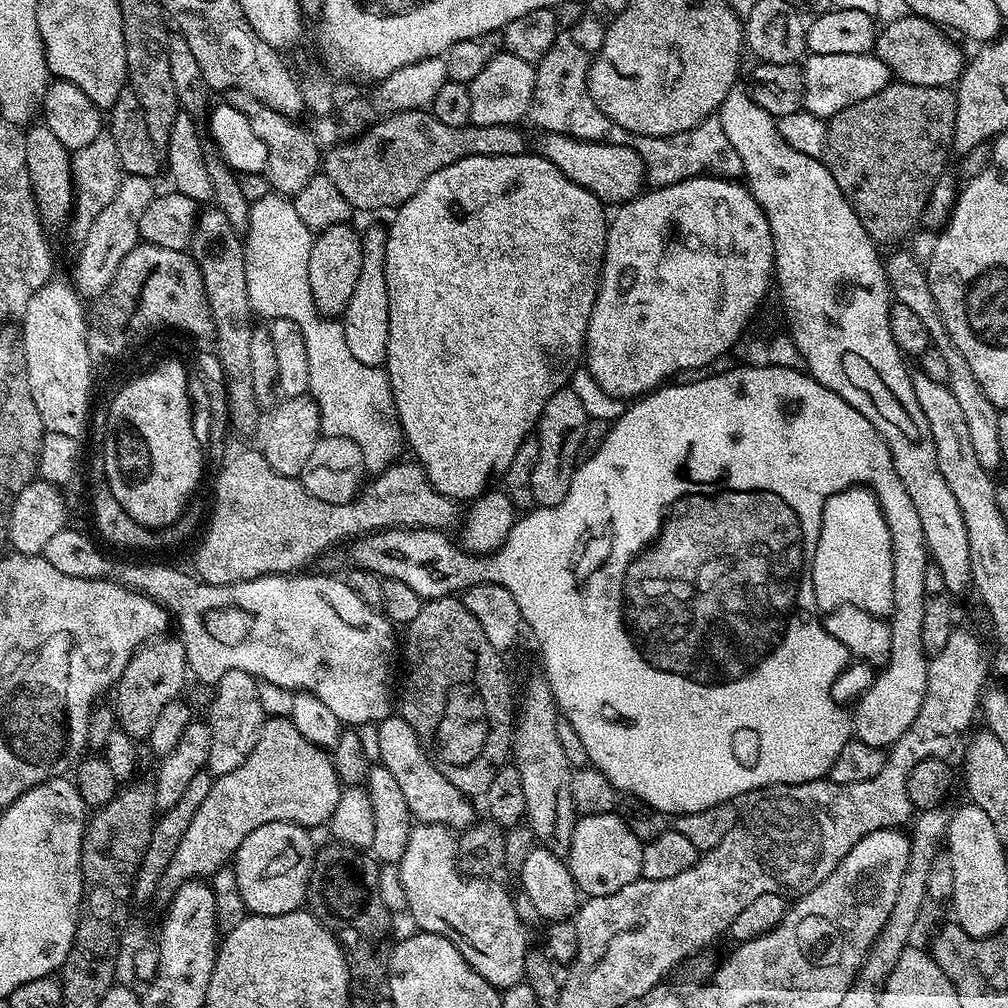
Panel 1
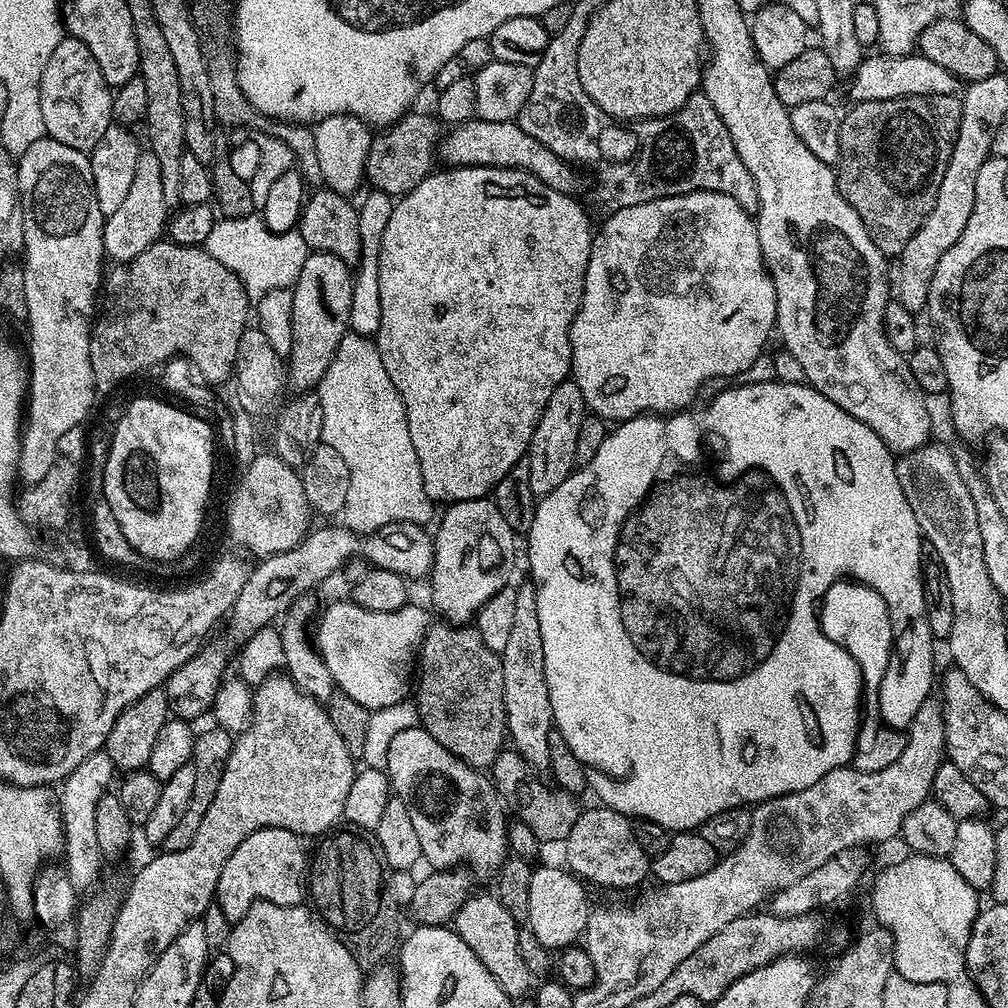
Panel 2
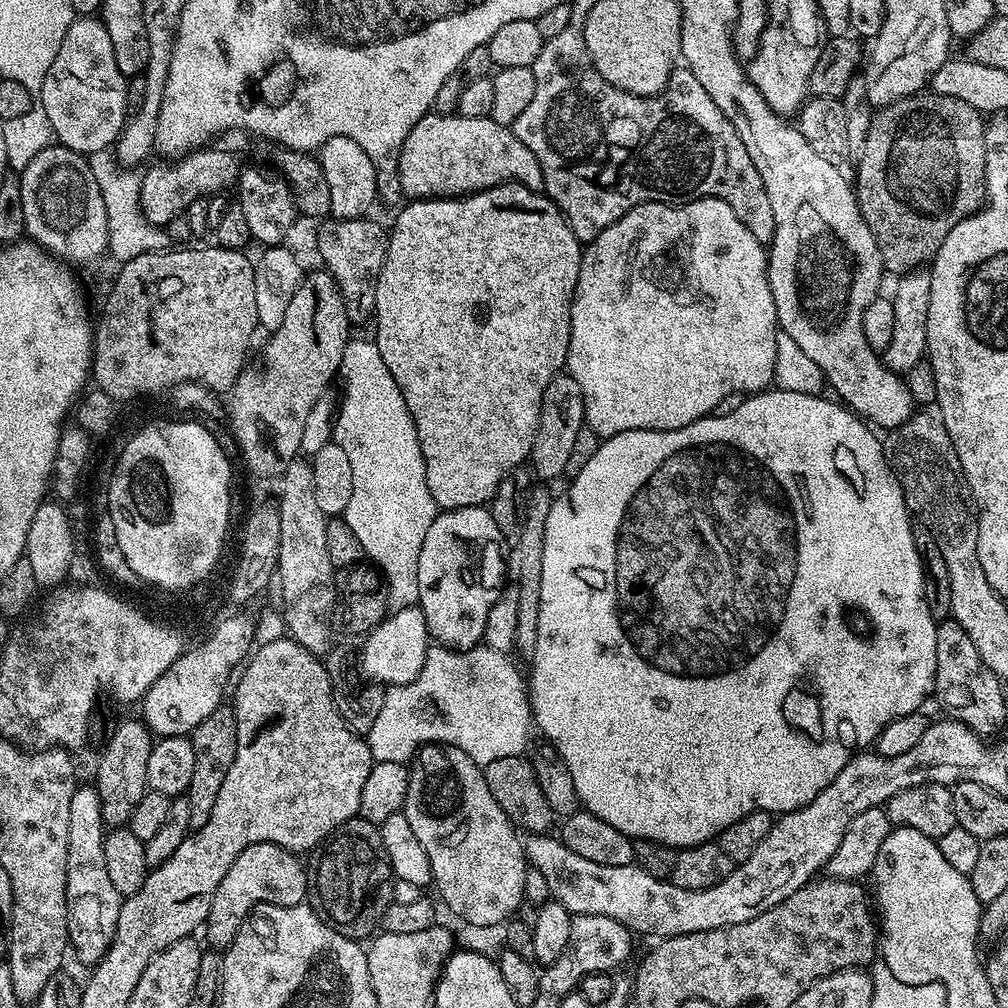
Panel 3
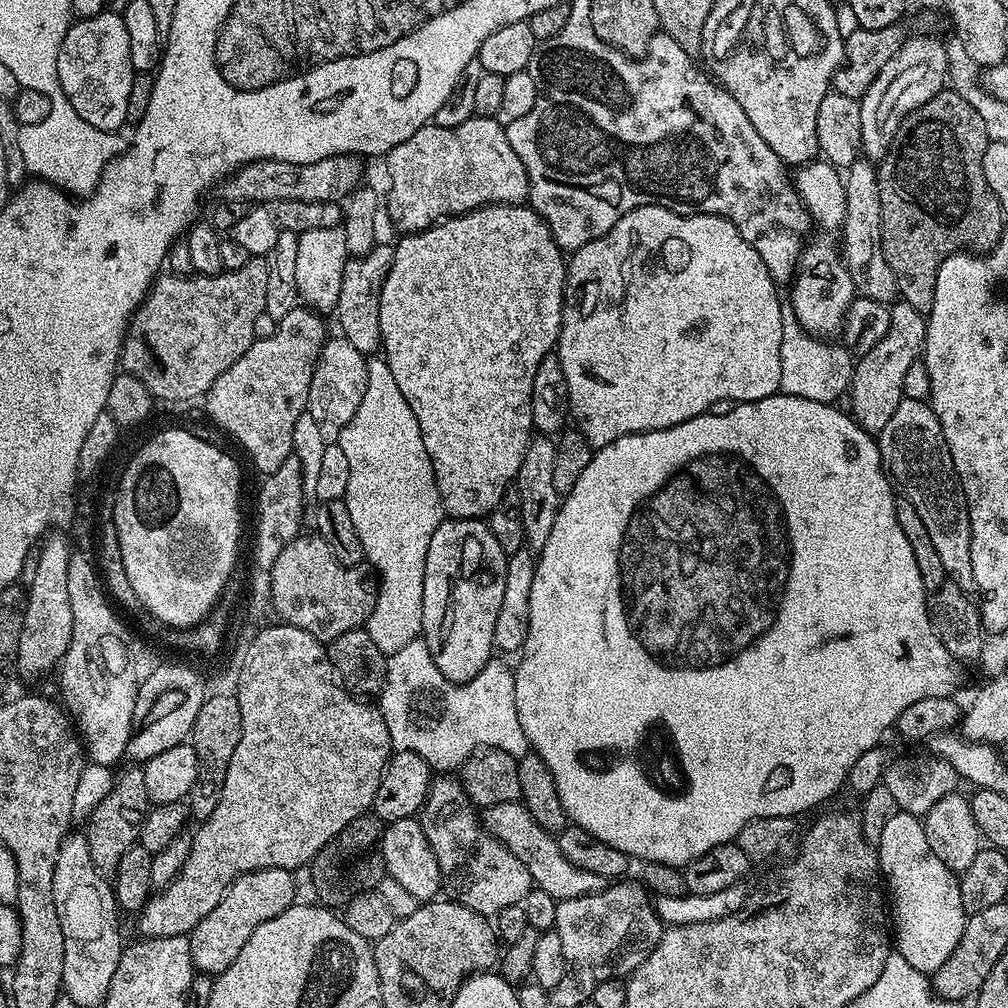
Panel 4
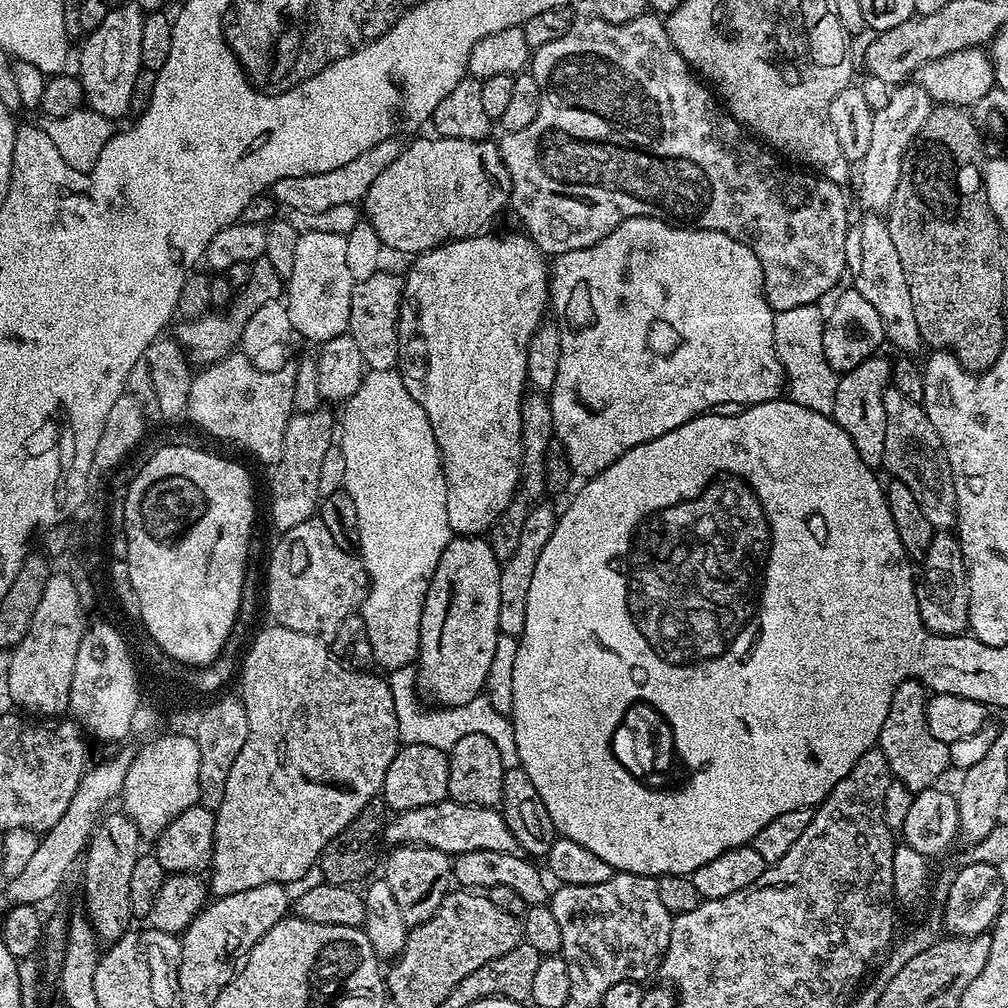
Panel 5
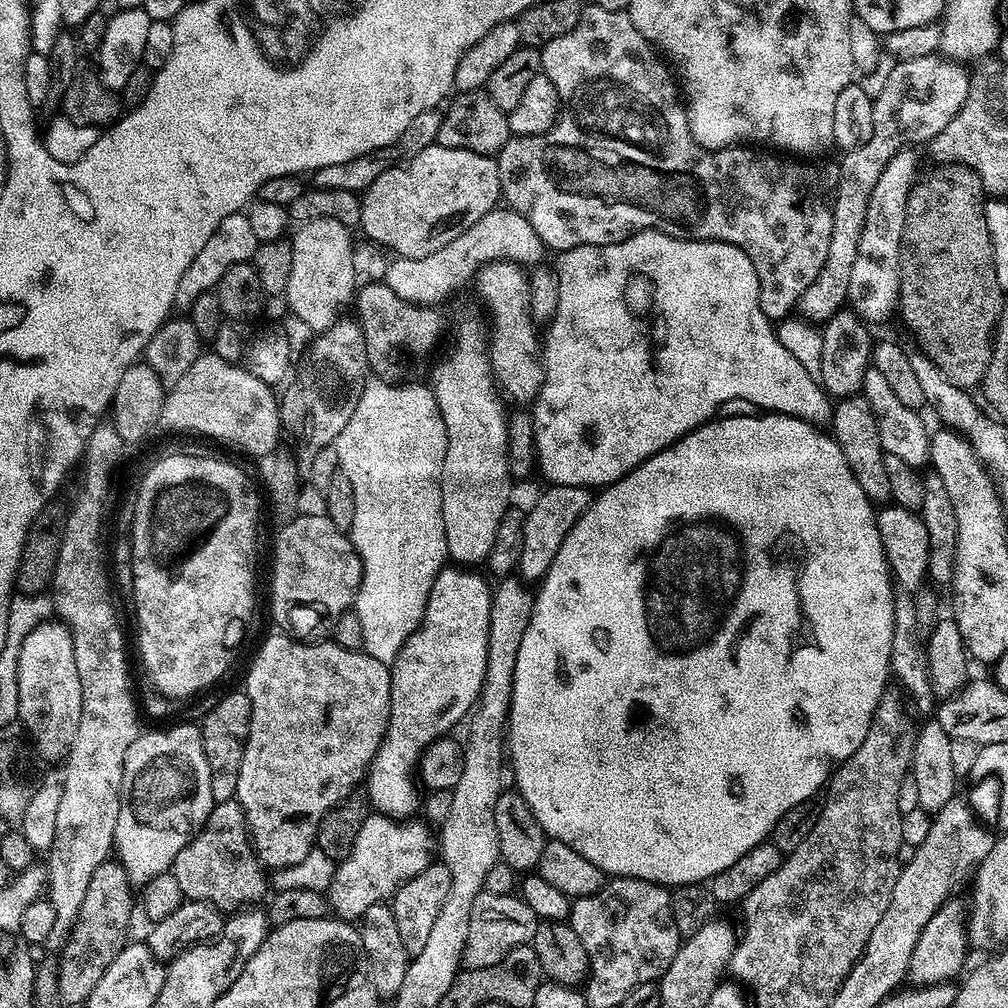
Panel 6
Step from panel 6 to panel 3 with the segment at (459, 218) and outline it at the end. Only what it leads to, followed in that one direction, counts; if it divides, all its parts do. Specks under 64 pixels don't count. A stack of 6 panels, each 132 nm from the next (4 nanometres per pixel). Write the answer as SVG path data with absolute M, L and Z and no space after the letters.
M459 114L423 116L404 133L398 162L400 190L414 200L443 200L468 196L499 184L521 184L543 192L544 179L538 158L518 142L511 127L494 122L491 116L466 118Z

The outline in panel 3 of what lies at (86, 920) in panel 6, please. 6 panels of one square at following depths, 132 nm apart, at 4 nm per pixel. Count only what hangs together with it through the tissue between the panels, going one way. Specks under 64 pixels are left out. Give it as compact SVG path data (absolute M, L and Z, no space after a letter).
M143 719L124 720L112 732L104 753L100 756L100 765L96 768L94 787L101 799L101 812L105 825L109 829L127 825L134 806L144 797L148 788L146 762L150 762L150 750L154 743L153 733L148 731Z

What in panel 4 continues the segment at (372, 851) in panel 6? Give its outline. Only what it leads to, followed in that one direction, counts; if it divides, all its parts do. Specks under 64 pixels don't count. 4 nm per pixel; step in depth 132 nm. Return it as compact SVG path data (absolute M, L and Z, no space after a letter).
M502 802L501 805L490 806L483 809L482 827L494 838L498 838L501 844L530 870L530 878L535 887L546 890L550 898L557 902L566 898L582 898L586 894L601 892L606 886L606 880L598 874L590 874L590 870L582 870L570 862L566 862L566 854L558 846L556 836L553 833L542 830L538 822L524 808L520 802Z

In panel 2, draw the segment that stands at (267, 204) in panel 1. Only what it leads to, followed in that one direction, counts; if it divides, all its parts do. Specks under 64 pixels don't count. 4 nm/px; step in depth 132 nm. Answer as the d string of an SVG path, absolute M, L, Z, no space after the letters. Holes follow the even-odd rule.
M256 214L217 219L210 238L206 238L202 247L239 278L244 291L252 298L265 296L270 290L292 288L310 251L299 230L272 233ZM355 334L344 336L326 374L320 380L318 393L322 404L321 441L330 446L330 450L342 454L350 470L350 491L346 494L342 513L343 527L367 534L398 522L427 525L434 501L426 494L418 454L414 454L414 442L410 442L406 406L402 406L398 386L390 382L390 374L386 374L386 366L382 366L382 354L378 354L375 339Z

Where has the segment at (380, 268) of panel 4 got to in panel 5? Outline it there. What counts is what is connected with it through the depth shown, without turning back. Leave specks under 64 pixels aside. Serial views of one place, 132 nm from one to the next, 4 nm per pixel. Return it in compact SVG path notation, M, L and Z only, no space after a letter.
M385 270L376 271L372 277L355 281L352 285L348 332L357 342L365 365L371 370L393 370L397 367L400 336L396 333L396 323L400 317L400 296L403 293L403 279Z

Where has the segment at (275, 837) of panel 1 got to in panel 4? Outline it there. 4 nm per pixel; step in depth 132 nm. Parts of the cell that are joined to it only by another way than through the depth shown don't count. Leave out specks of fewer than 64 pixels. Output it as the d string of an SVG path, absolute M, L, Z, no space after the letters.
M263 868L242 874L228 887L224 897L218 902L218 906L214 906L214 910L210 910L210 914L206 914L206 918L202 918L202 922L198 922L198 926L194 926L194 930L188 933L193 969L200 974L219 974L226 971L230 962L234 962L234 958L238 958L238 950L242 950L242 946L246 946L246 938L250 938L250 934L254 934L258 925L270 918L278 918L278 914L282 914L282 910L291 908L293 904L297 903L296 893L298 893L298 887L295 878L287 868Z

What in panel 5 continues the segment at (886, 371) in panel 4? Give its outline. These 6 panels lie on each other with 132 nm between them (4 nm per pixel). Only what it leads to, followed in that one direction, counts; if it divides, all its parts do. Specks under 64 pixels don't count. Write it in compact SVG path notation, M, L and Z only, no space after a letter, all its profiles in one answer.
M884 354L871 356L862 366L843 373L837 382L837 393L834 395L834 406L831 418L854 442L858 458L866 462L873 470L879 469L884 462L886 450L886 406L882 406L884 392L889 388L892 379L892 360Z

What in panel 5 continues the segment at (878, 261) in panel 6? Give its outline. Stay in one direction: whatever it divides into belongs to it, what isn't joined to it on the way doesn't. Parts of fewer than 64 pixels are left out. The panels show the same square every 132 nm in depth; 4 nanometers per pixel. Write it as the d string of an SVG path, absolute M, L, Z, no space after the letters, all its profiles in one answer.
M905 82L893 87L884 105L877 107L872 113L874 126L870 137L870 146L866 150L866 158L858 162L860 181L856 188L860 191L860 204L864 210L887 210L894 198L894 190L898 190L898 174L902 174L902 158L906 150L914 142L918 130L922 130L922 122L931 114L934 101L926 94L926 90L915 82Z

